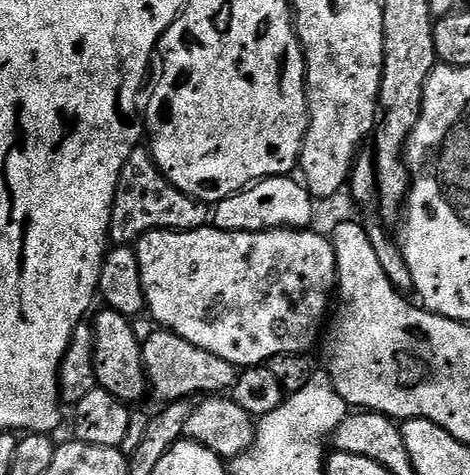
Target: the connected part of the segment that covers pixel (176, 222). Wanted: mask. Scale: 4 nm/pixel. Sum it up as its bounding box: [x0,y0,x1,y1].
[109,145,212,247]

